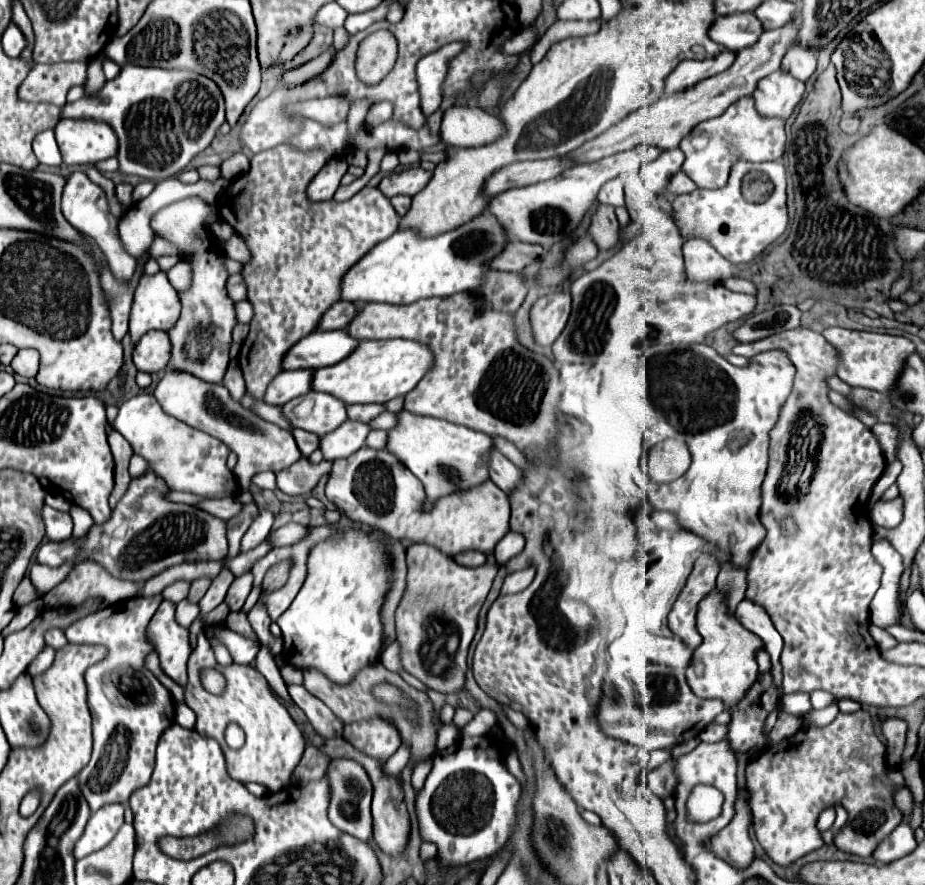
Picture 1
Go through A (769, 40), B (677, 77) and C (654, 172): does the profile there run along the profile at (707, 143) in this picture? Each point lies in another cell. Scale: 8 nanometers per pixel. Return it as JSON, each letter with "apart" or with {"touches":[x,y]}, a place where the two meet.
{"A":{"touches":[713,117]},"B":"apart","C":{"touches":[683,156]}}

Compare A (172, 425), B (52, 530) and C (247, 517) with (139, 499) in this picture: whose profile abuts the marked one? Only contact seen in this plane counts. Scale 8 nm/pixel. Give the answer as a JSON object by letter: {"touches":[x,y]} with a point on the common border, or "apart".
{"A":{"touches":[161,478]},"B":{"touches":[60,541]},"C":{"touches":[227,539]}}

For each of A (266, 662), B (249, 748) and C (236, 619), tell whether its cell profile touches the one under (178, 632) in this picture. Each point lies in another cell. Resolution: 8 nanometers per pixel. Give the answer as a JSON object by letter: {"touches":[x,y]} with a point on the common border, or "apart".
{"A":"apart","B":{"touches":[187,668]},"C":"apart"}

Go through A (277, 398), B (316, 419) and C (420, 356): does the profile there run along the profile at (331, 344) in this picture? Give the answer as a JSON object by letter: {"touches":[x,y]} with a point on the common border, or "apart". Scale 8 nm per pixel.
{"A":{"touches":[300,368]},"B":"apart","C":{"touches":[341,359]}}

